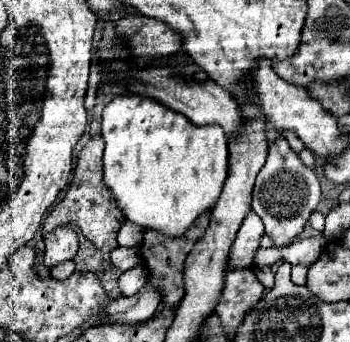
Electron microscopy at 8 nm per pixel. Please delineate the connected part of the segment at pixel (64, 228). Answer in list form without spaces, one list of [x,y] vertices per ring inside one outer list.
[[[59,225],[45,235],[45,265],[53,267],[61,261],[73,259],[79,249],[77,233],[69,225]]]

